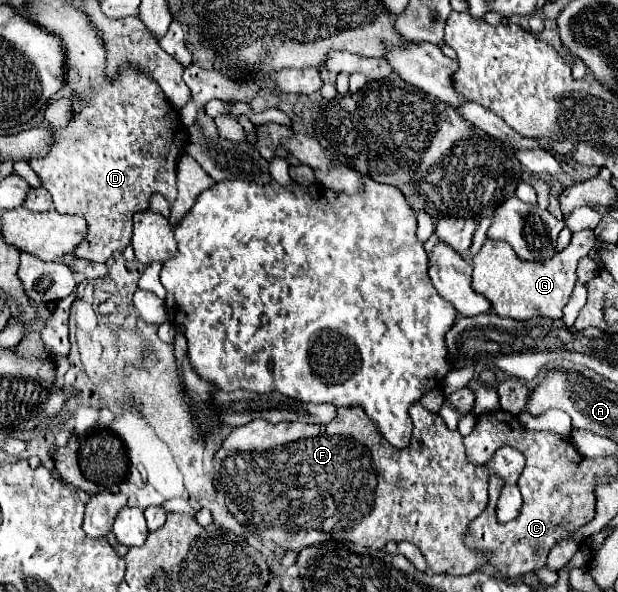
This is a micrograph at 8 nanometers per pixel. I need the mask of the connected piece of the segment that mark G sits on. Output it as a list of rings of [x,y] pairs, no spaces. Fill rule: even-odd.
[[[592,229],[580,231],[572,235],[572,241],[566,249],[558,251],[550,263],[522,263],[514,257],[514,251],[508,243],[488,239],[482,245],[482,251],[474,257],[474,271],[472,271],[472,289],[478,295],[484,295],[496,315],[510,317],[516,321],[526,321],[534,315],[560,319],[562,309],[568,303],[572,287],[576,283],[576,267],[578,261],[588,255],[590,247],[594,247],[596,239]]]

